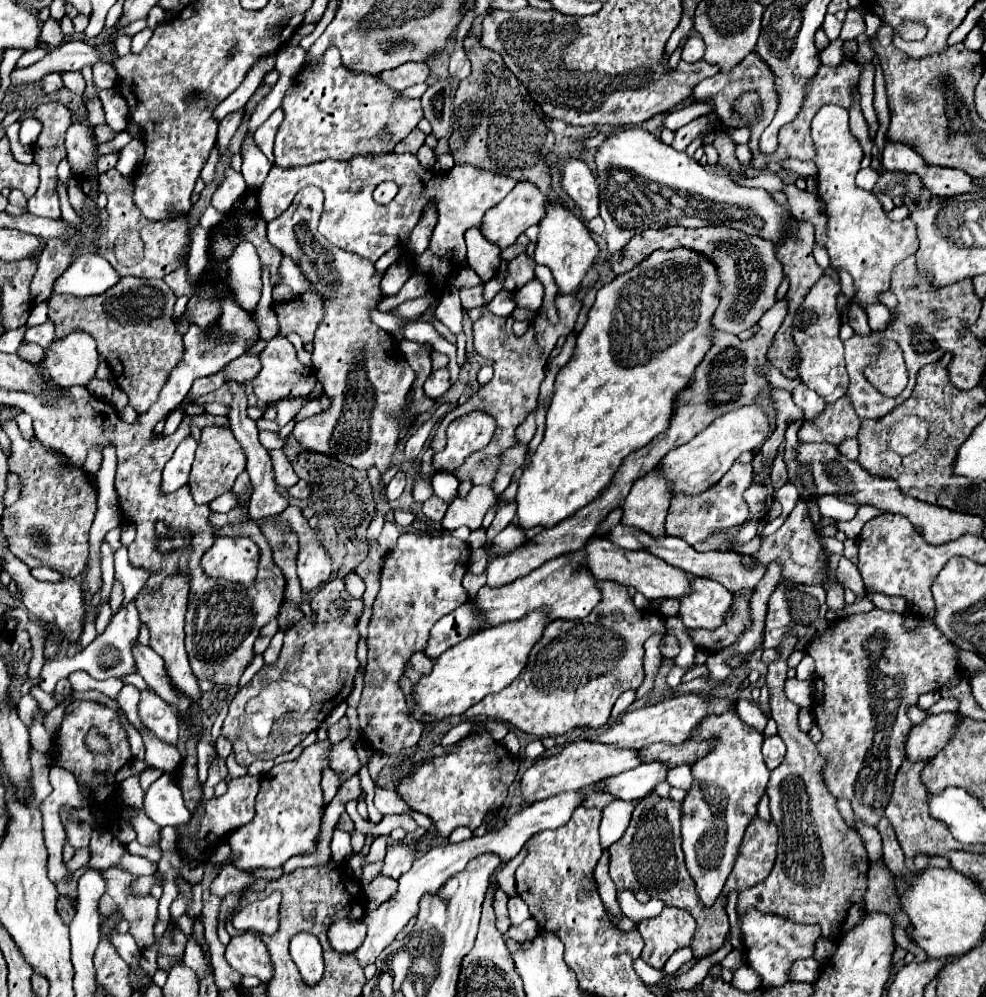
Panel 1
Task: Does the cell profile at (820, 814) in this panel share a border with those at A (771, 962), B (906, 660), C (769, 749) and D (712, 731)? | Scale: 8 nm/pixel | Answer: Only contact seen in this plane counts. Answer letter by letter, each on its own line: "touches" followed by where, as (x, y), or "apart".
A: touches (781, 916)
B: touches (823, 771)
C: touches (784, 752)
D: touches (767, 782)

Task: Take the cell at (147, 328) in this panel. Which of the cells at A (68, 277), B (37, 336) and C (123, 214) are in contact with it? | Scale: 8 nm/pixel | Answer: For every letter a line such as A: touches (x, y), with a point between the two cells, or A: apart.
A: touches (88, 295)
B: touches (53, 328)
C: touches (141, 277)

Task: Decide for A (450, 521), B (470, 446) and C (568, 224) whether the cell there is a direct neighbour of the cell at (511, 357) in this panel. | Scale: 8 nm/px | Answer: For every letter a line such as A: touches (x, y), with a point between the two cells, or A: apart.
A: touches (482, 484)
B: touches (466, 415)
C: touches (579, 283)

